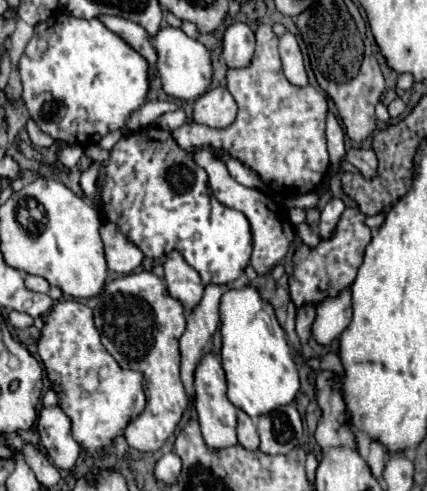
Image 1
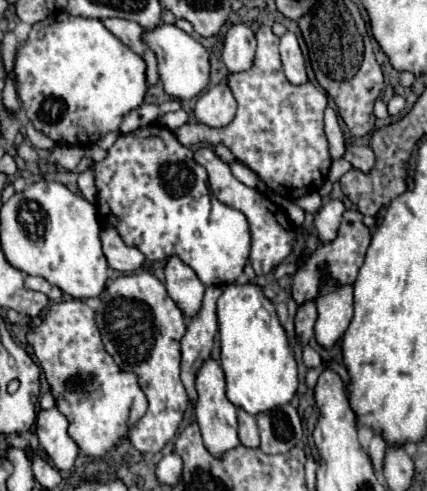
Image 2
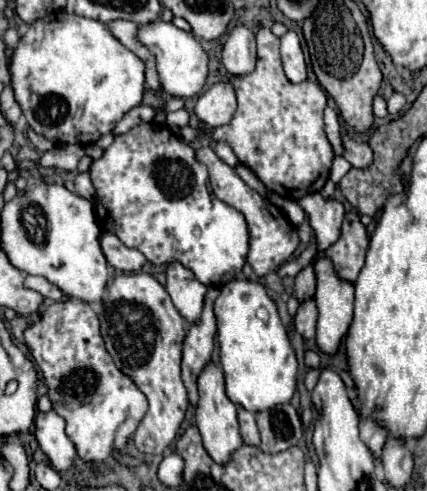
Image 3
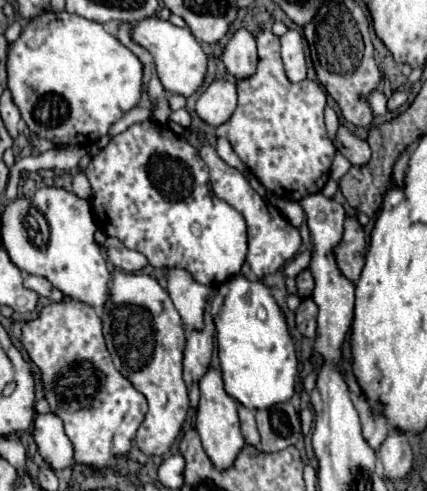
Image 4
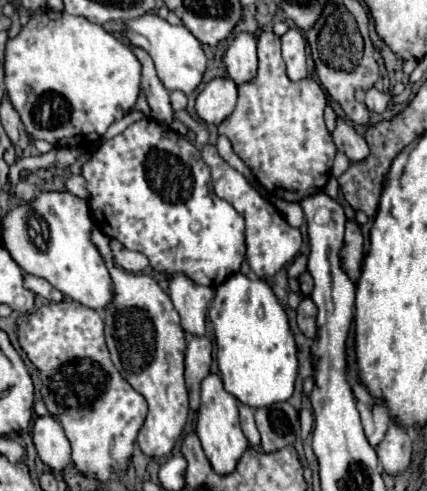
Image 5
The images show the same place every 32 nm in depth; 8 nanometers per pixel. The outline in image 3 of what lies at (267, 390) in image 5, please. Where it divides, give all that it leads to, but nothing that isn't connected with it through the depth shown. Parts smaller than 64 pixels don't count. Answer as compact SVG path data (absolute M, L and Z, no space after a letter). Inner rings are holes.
M232 280L224 284L214 302L214 314L228 398L254 414L290 402L296 392L298 362L286 326L280 322L276 304L266 294L264 286L250 280Z

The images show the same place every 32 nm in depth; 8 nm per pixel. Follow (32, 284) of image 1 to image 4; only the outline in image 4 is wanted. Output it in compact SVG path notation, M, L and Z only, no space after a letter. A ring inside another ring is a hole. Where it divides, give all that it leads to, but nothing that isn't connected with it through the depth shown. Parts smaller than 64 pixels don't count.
M26 276L24 278L24 286L30 288L30 290L34 290L34 292L38 292L44 298L52 298L54 286L46 278L42 278L42 276Z

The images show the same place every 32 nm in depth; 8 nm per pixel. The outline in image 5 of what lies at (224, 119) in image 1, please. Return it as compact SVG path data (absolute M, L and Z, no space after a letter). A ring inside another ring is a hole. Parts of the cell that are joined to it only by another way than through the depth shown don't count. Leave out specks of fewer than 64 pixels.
M214 78L196 98L196 112L206 124L224 122L236 108L236 84L230 78Z

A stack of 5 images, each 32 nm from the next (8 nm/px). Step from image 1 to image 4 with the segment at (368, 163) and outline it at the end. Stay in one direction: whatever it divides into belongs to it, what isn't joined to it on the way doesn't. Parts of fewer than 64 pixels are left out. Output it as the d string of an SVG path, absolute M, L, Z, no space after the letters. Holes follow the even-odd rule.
M340 126L336 142L338 142L340 152L350 160L350 164L364 166L364 164L370 162L372 150L370 150L368 142L366 140L358 140L346 126Z

